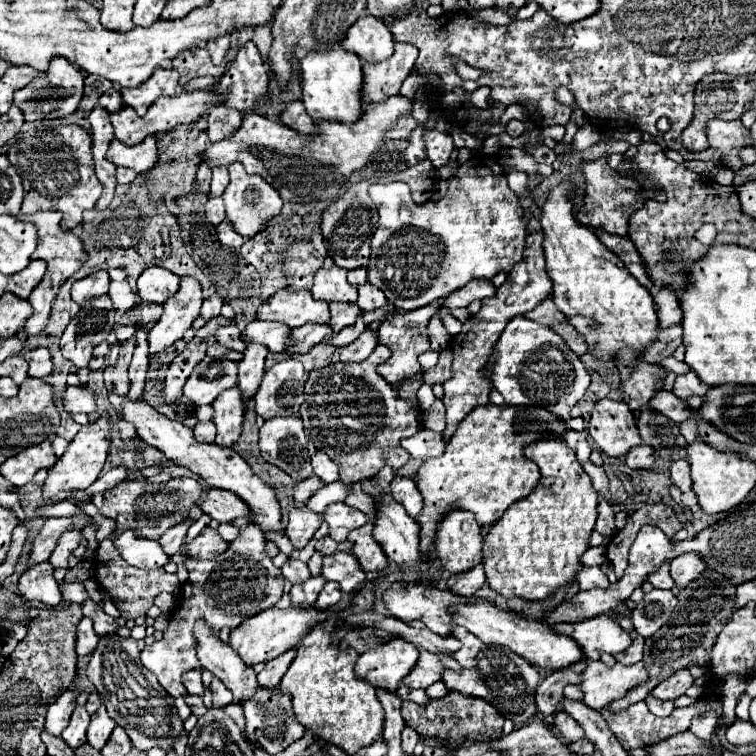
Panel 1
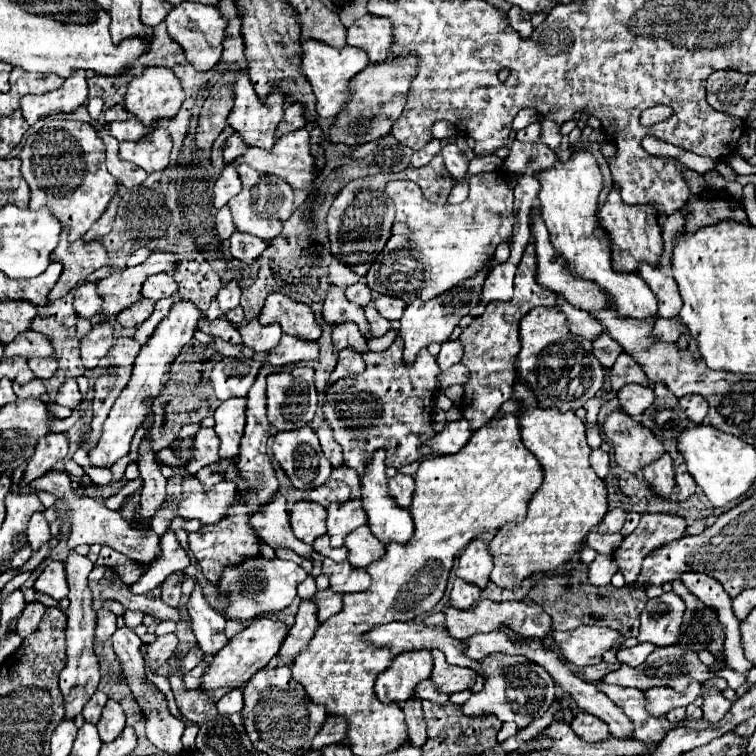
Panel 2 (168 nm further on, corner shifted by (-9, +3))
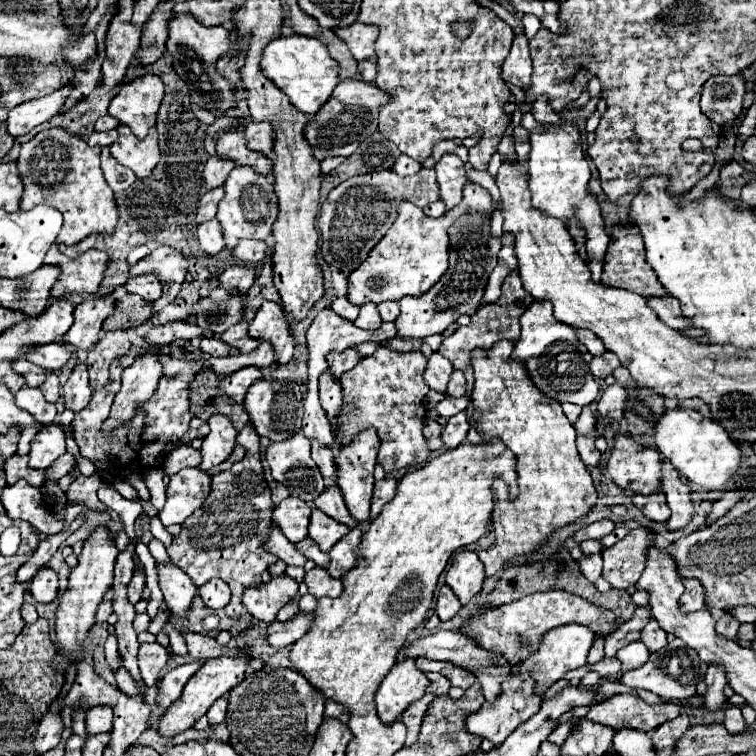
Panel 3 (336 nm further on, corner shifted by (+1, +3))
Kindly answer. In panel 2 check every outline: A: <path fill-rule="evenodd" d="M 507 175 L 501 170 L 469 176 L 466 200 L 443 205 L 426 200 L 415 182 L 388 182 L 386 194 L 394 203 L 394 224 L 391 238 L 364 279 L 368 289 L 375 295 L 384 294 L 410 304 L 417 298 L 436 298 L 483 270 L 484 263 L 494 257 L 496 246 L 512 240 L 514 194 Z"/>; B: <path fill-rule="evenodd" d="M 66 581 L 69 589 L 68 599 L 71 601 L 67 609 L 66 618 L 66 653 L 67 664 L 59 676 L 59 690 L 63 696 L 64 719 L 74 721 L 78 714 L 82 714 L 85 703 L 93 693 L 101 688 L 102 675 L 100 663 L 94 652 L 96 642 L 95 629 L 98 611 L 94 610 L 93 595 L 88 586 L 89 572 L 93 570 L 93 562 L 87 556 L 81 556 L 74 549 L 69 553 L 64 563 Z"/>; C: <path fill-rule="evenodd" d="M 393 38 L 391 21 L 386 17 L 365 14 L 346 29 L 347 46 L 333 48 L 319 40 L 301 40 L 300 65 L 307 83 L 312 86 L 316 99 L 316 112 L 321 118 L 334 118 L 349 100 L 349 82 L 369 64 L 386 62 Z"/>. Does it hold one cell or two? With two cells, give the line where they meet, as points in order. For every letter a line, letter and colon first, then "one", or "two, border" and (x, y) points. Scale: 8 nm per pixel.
A: one
B: one
C: two, border (348, 45), (350, 44), (361, 49), (370, 62)

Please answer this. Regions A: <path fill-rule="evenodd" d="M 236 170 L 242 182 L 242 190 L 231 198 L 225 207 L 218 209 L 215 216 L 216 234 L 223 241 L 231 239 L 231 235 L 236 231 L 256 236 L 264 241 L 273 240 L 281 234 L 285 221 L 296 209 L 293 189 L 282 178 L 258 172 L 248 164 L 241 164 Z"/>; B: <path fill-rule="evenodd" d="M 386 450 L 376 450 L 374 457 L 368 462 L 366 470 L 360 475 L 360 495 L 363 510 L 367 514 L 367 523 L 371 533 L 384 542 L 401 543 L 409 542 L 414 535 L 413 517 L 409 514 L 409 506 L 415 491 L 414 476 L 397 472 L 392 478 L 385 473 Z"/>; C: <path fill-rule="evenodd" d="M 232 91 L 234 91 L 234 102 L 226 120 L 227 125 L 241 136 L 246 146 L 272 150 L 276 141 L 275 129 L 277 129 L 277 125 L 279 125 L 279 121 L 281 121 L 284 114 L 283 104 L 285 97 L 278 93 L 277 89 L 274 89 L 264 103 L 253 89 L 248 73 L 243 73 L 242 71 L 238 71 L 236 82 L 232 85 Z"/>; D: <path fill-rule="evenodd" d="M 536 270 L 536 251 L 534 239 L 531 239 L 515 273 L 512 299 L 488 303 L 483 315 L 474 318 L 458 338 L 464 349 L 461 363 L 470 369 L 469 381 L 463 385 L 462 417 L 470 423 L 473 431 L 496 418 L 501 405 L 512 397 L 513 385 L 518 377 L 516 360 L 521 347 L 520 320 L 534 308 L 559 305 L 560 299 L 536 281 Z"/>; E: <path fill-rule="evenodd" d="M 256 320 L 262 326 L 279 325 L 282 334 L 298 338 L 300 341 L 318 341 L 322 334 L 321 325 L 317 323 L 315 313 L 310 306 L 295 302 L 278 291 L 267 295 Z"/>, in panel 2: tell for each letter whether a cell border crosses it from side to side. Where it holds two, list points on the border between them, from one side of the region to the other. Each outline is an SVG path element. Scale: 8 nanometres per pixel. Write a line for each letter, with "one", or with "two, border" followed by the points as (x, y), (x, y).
A: two, border (227, 205), (232, 218), (236, 230)
B: two, border (388, 478), (387, 492), (389, 496), (397, 505), (407, 509)
C: one
D: one
E: one

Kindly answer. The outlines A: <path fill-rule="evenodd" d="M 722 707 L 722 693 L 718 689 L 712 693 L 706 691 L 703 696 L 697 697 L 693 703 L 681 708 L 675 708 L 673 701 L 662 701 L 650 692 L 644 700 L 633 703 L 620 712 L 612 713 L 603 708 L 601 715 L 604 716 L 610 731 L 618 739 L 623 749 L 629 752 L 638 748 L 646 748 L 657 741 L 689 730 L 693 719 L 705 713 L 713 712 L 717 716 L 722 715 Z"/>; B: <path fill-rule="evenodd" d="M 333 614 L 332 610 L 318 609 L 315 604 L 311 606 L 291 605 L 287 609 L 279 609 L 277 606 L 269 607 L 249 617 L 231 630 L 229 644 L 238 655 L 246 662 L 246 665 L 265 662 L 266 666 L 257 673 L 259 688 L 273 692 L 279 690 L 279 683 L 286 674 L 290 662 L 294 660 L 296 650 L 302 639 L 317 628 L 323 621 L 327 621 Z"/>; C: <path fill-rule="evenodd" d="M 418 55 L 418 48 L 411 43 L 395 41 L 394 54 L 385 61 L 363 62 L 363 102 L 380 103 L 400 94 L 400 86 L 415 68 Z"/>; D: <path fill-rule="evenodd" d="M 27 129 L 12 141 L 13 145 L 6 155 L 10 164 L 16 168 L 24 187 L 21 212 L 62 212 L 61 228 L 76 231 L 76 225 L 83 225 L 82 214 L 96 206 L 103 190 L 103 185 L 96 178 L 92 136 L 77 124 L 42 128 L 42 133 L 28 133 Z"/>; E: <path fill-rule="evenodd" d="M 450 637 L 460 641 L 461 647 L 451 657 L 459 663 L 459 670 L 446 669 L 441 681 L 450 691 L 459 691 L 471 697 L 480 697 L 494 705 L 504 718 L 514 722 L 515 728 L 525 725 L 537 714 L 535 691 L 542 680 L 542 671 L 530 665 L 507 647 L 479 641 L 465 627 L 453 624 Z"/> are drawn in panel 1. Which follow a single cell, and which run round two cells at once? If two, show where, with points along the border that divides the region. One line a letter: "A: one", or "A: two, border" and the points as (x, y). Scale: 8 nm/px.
A: two, border (645, 700), (649, 710), (660, 716), (669, 714), (674, 707)
B: two, border (294, 648), (290, 648), (265, 662)
C: one
D: one
E: one

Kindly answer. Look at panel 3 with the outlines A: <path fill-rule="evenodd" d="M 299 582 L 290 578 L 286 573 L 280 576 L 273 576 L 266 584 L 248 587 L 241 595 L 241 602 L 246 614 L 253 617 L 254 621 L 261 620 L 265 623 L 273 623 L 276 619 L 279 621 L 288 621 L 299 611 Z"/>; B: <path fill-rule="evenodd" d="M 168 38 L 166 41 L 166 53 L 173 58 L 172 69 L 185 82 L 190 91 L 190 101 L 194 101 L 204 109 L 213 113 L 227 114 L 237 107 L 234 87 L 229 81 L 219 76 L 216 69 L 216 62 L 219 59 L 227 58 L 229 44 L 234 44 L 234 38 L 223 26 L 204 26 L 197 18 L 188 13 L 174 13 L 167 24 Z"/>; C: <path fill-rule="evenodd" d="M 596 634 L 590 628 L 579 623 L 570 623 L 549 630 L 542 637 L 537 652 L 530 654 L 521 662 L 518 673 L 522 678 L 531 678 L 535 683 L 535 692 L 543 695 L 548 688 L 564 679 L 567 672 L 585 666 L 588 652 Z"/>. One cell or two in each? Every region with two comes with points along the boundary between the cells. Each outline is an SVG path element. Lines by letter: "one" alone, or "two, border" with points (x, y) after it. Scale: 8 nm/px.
A: two, border (297, 590), (278, 610), (276, 618)
B: one
C: one

